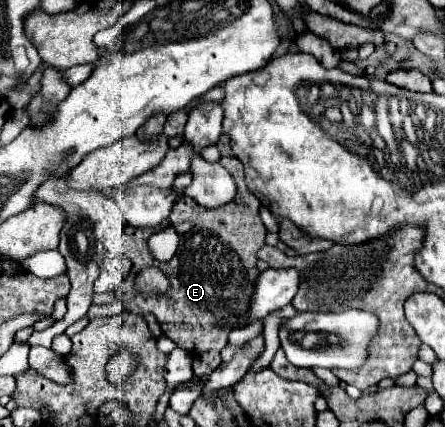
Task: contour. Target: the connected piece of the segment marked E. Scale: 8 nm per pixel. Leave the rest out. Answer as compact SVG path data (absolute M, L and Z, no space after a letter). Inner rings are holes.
M223 156L219 162L227 170L231 170L231 176L235 178L235 202L209 210L199 206L193 198L177 198L175 206L171 208L171 214L165 220L165 224L171 224L181 238L177 254L171 258L171 262L157 262L151 256L151 250L147 246L147 238L151 236L149 228L125 228L127 256L133 260L131 276L125 278L117 290L117 294L123 298L125 310L133 314L151 312L161 324L163 334L171 338L179 348L185 348L191 354L213 348L221 350L223 342L227 342L229 330L215 330L209 324L211 312L213 316L217 316L229 310L231 314L241 316L247 310L251 292L255 288L255 280L259 276L259 270L255 266L255 252L265 244L267 234L259 218L261 204L257 196L253 196L245 186L243 164L233 156ZM143 268L159 268L163 274L167 274L171 290L167 290L167 294L143 294L141 290L137 290L135 274L139 274L139 270Z

